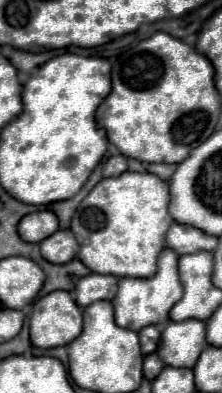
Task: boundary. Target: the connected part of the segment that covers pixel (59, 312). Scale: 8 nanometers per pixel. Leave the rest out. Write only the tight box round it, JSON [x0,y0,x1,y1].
[30,292,82,348]

